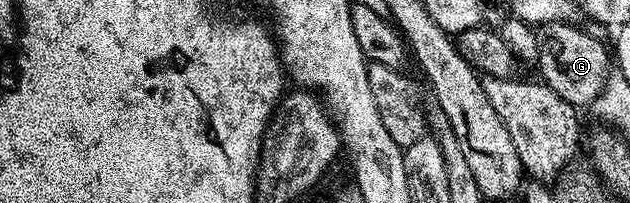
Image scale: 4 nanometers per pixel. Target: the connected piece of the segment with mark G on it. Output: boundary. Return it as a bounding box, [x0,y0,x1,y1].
[536,23,611,106]

